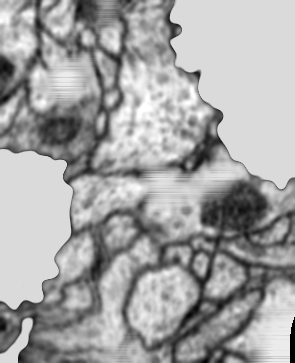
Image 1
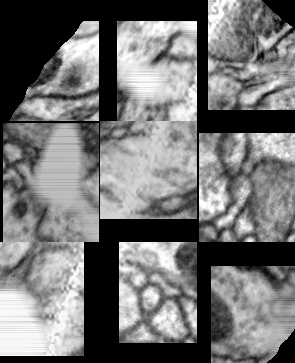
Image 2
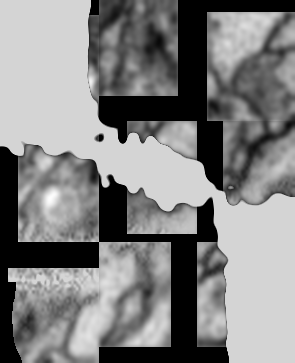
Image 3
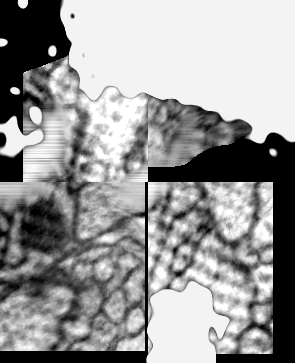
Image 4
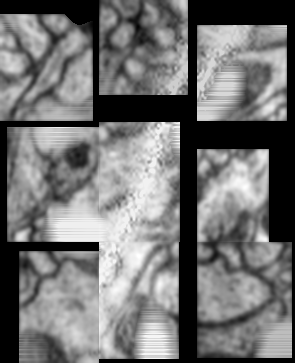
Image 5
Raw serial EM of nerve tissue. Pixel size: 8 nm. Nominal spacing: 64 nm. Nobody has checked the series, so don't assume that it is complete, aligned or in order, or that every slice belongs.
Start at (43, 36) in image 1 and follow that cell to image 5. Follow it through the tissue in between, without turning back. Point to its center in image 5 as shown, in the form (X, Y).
(48, 109)

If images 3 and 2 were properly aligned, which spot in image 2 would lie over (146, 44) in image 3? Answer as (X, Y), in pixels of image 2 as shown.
(223, 102)

